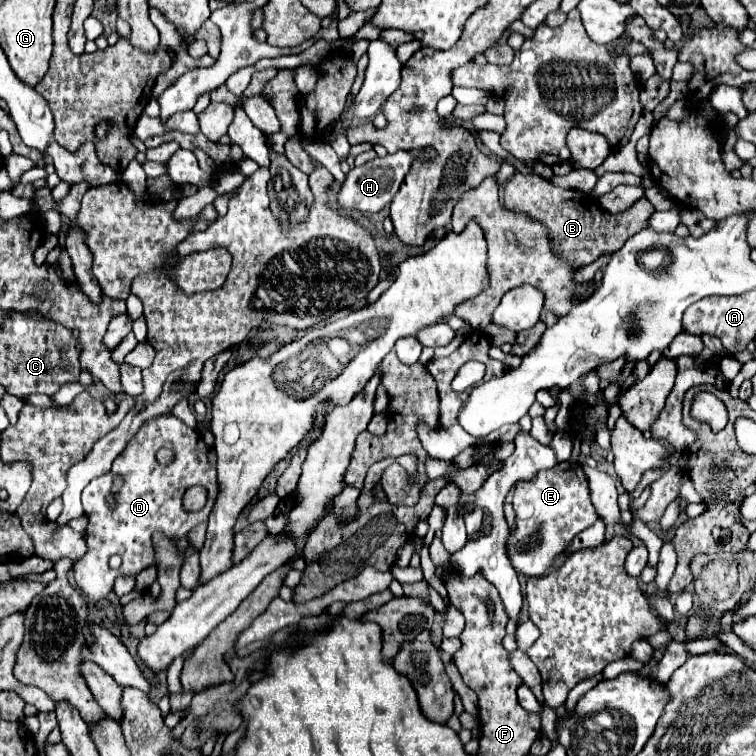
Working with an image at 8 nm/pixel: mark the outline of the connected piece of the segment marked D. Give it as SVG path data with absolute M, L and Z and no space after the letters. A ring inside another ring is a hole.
M160 415L160 417L154 417L152 421L146 421L142 425L142 429L132 437L132 441L128 441L124 453L120 453L120 457L116 457L110 473L106 473L104 477L96 477L88 485L88 489L84 489L84 511L86 511L86 517L88 517L88 529L86 529L88 551L82 559L78 559L74 563L74 577L76 577L76 583L82 589L82 593L90 601L100 601L100 599L108 597L108 593L114 587L114 579L118 575L138 575L142 569L154 565L154 549L152 549L152 533L154 531L164 531L170 539L174 539L174 543L178 545L180 555L182 555L182 551L188 547L186 533L192 529L192 525L208 521L208 513L210 513L210 509L216 501L216 495L218 495L218 479L216 479L216 453L214 453L214 449L208 447L202 441L202 437L196 435L194 429L186 427L174 415ZM162 447L168 447L176 453L176 459L168 467L160 465L158 459L156 459L156 453ZM116 477L122 477L122 487L118 491L118 507L110 509L108 503L106 503L106 495L110 491L108 483L114 483ZM192 485L204 485L208 489L208 501L200 511L188 513L182 507L182 495ZM112 555L122 557L122 565L118 569L112 569L108 565L108 559Z

